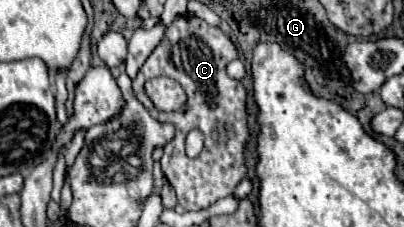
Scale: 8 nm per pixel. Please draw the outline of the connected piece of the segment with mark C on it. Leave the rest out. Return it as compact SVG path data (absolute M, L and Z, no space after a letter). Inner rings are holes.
M189 16L185 26L177 26L177 36L173 40L163 40L151 52L151 56L141 66L139 74L133 78L133 94L143 102L149 114L157 122L171 122L175 126L173 140L165 146L161 158L161 170L167 182L175 188L177 200L185 210L203 210L215 204L217 200L231 196L237 184L247 176L247 142L249 142L249 112L247 112L247 90L241 82L227 76L225 66L231 60L237 60L239 52L231 38L219 28L209 26L197 16ZM167 76L177 80L189 98L189 110L177 116L175 112L159 112L145 96L143 84L149 78ZM191 128L199 128L205 134L205 148L195 160L187 160L183 142Z

